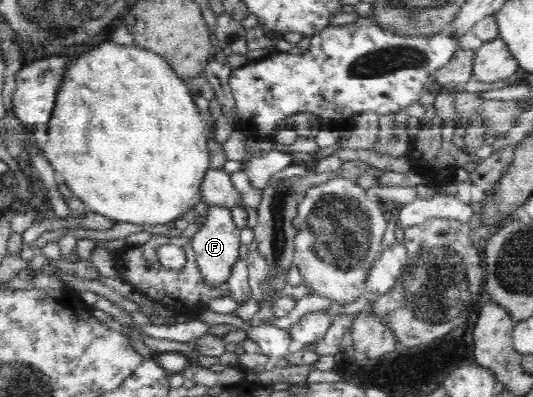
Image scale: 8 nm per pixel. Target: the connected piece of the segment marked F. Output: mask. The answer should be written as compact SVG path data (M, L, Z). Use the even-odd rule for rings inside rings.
M211 205L208 208L206 221L191 238L193 255L202 277L210 286L220 286L226 283L233 270L234 263L239 258L238 249L241 245L241 229L236 226L230 208Z

